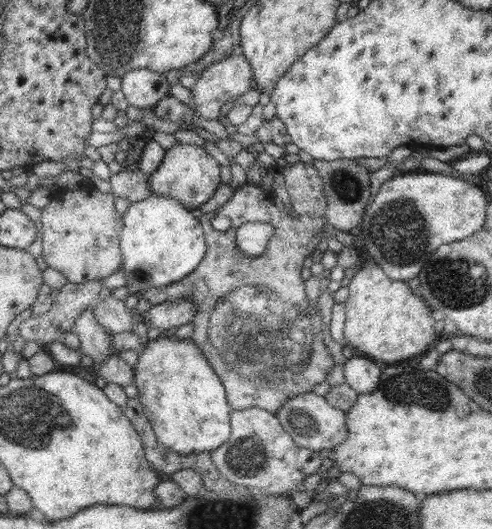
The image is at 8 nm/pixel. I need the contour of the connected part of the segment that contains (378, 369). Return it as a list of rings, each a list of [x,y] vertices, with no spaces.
[[[359,353],[346,360],[343,365],[346,384],[358,394],[370,394],[378,386],[384,365]]]

